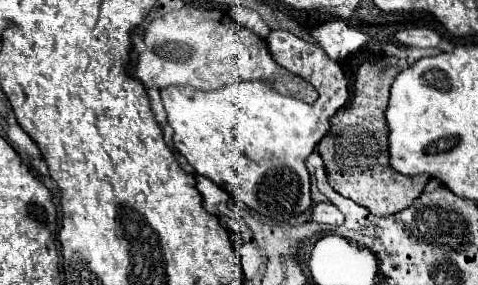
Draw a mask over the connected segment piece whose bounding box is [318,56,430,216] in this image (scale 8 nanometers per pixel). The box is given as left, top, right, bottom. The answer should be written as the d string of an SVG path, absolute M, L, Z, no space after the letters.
M384 58L376 64L364 62L358 68L354 82L354 100L350 110L338 110L330 120L330 132L320 140L318 154L326 164L326 174L330 186L354 202L360 202L374 216L390 216L408 208L424 190L430 176L404 176L390 166L388 150L388 124L386 108L390 100L390 86L402 68L408 66L406 60Z

